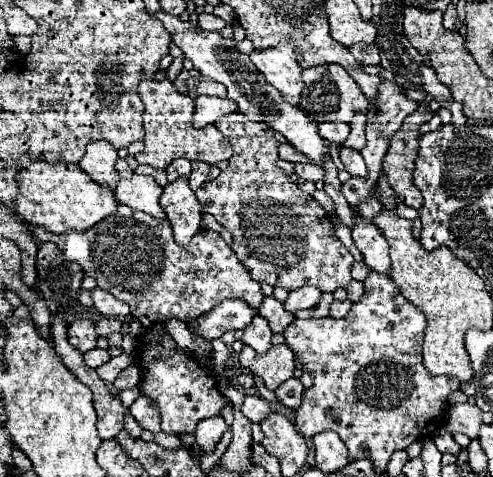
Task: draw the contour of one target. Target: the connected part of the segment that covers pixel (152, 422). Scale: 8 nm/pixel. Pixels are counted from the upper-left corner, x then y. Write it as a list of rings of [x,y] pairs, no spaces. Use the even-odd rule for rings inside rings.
[[[139,396],[133,402],[131,416],[135,418],[135,422],[143,430],[149,430],[151,434],[157,434],[159,432],[159,412],[155,412],[155,406],[153,404],[147,404],[147,400],[143,400],[143,396]]]

